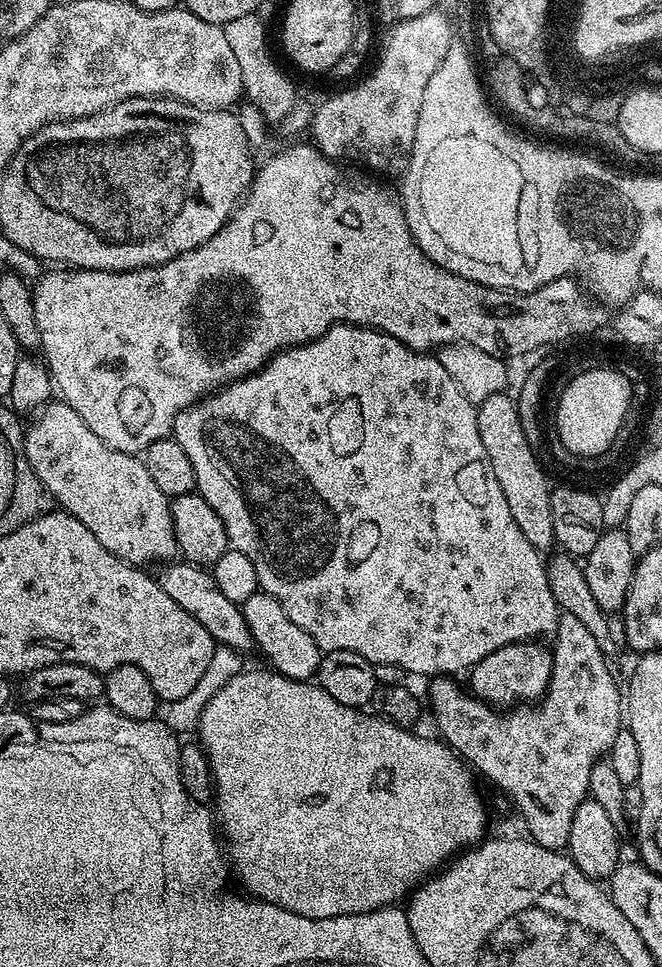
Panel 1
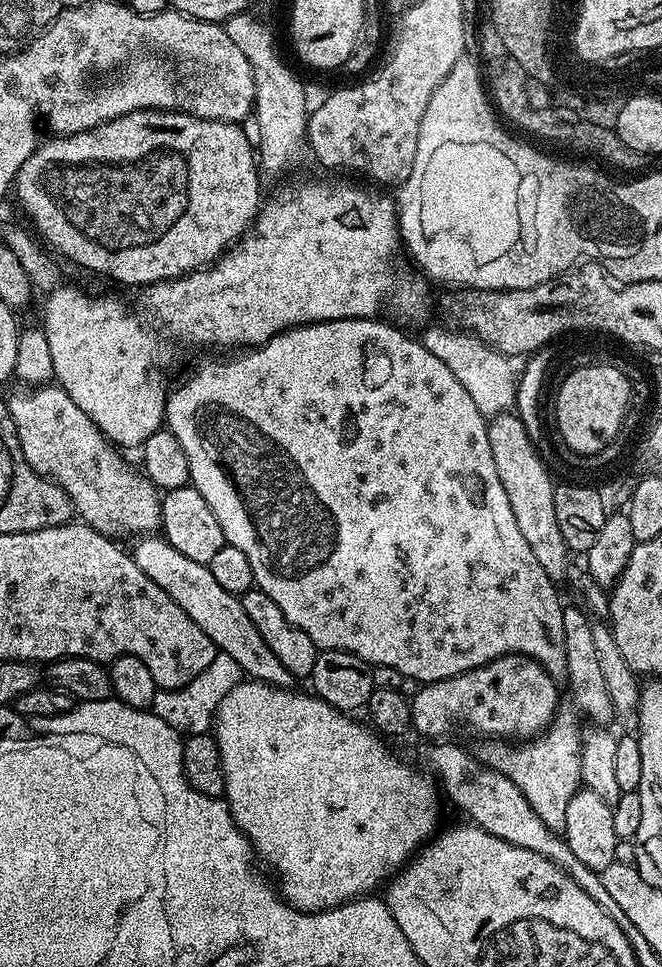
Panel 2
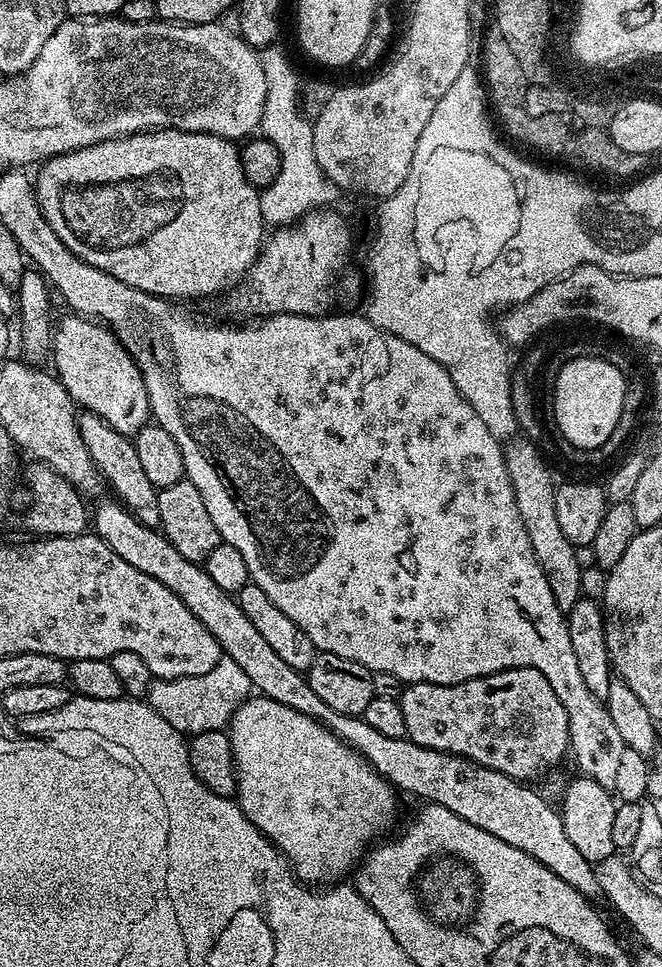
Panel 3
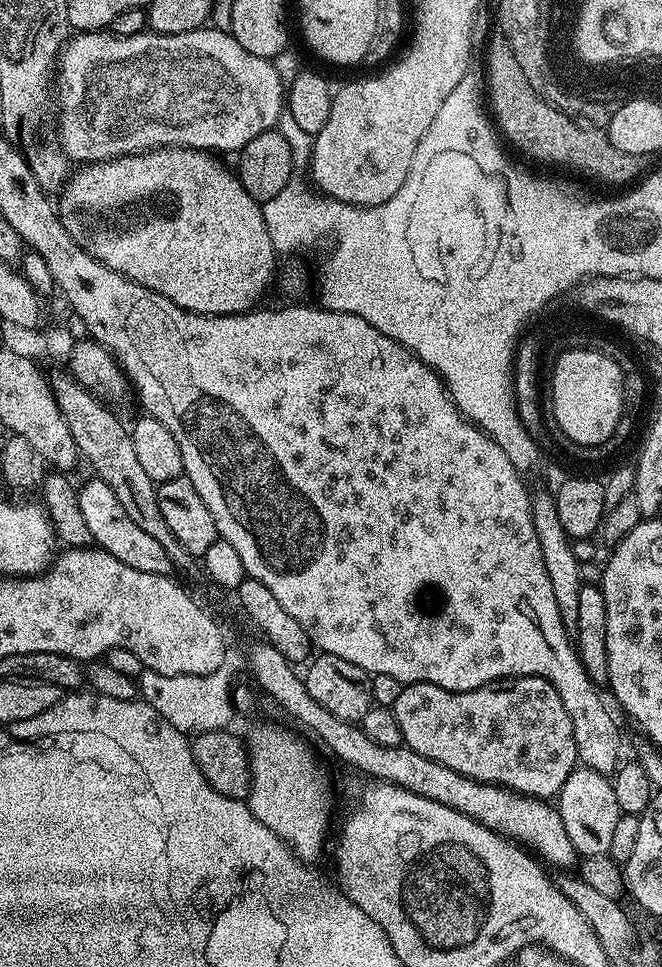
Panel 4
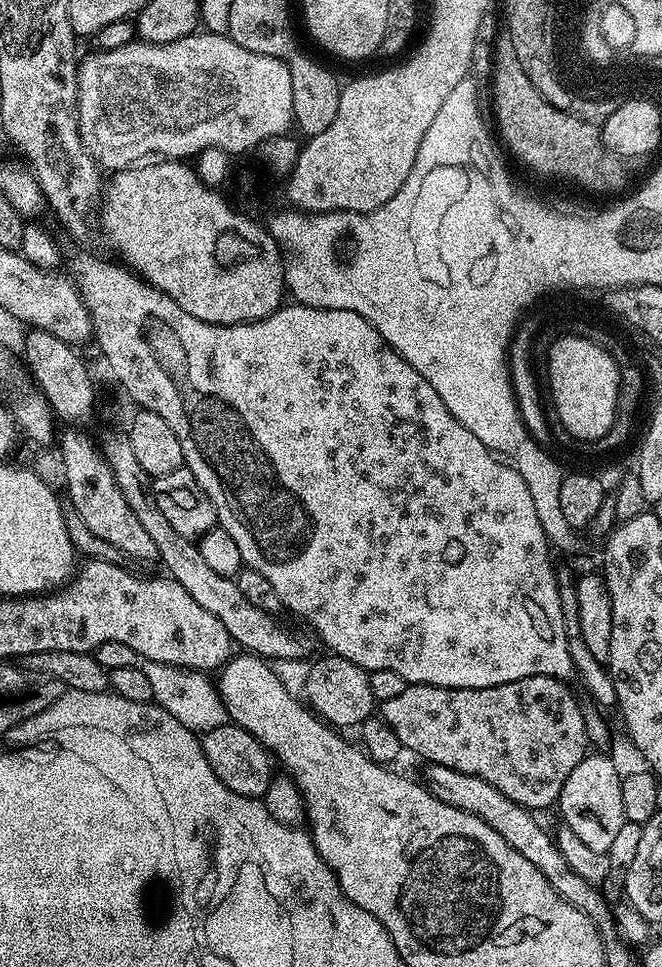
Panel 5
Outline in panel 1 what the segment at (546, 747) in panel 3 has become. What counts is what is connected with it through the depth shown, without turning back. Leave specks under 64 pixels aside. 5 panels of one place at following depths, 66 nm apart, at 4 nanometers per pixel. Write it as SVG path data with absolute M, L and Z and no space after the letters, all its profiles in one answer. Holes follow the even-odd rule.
M523 640L502 646L494 650L494 654L486 654L486 658L475 664L467 677L467 687L472 695L493 706L520 706L525 702L539 701L548 689L552 673L552 648L544 644L547 643Z

